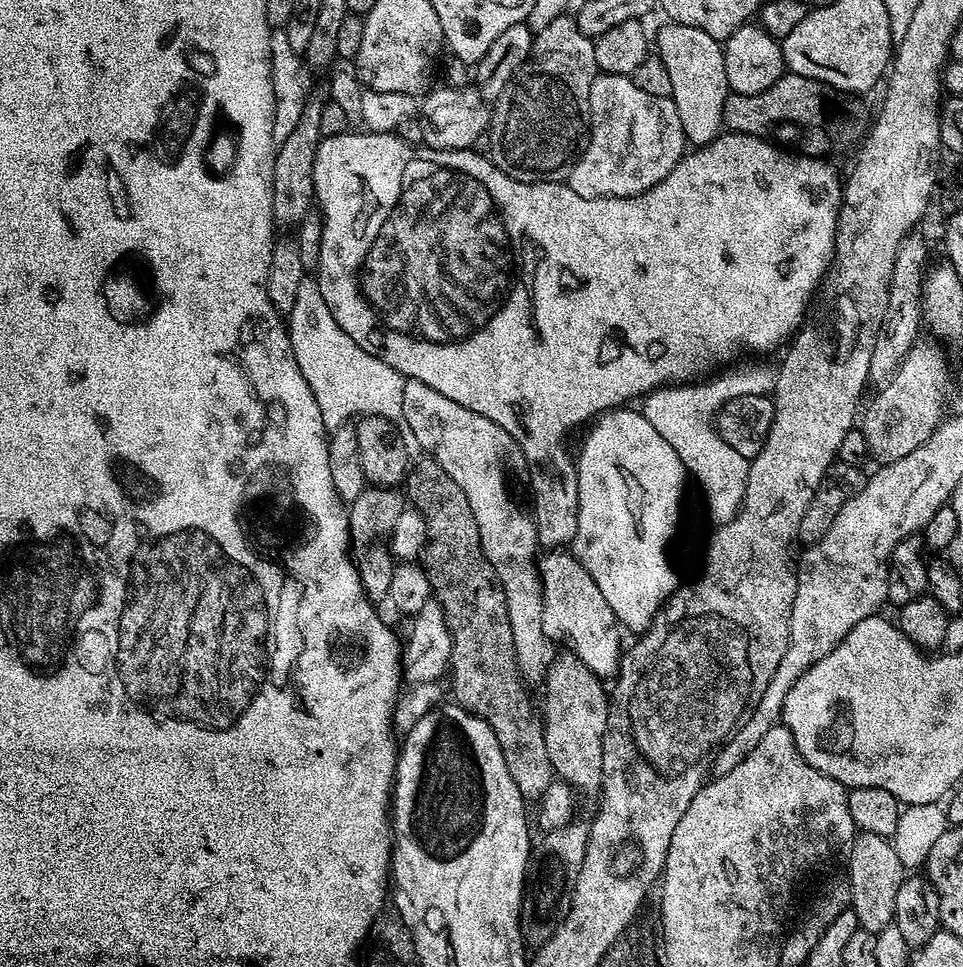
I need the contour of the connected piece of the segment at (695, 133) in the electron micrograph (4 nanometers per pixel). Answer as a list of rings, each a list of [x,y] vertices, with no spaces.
[[[671,22],[665,23],[654,42],[658,44],[657,55],[669,71],[671,99],[675,102],[678,110],[679,121],[682,122],[682,128],[685,139],[693,147],[704,147],[712,140],[716,139],[721,133],[723,127],[723,114],[725,98],[729,94],[729,86],[726,82],[725,58],[723,45],[706,34],[704,30],[698,30],[696,27],[682,26]]]

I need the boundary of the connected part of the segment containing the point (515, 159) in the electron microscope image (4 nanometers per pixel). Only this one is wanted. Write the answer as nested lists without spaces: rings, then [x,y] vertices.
[[[571,15],[554,18],[550,26],[535,33],[531,56],[510,78],[509,84],[495,100],[490,112],[486,152],[492,164],[518,182],[558,184],[567,181],[573,166],[578,163],[580,155],[588,145],[590,86],[595,82],[597,75],[593,37],[582,34]]]

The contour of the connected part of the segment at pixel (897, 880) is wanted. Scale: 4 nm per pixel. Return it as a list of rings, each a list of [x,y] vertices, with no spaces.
[[[860,832],[851,841],[847,852],[846,883],[848,892],[852,895],[850,911],[858,918],[860,927],[879,934],[882,929],[893,927],[895,902],[899,887],[906,879],[906,869],[902,866],[901,859],[898,858],[898,850],[894,850],[891,839],[886,836]]]

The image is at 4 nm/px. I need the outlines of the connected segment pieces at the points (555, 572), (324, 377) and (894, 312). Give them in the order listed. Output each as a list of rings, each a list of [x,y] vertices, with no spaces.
[[[554,550],[547,553],[539,561],[538,567],[541,571],[541,581],[544,586],[544,606],[543,606],[543,629],[550,640],[565,637],[570,640],[575,655],[586,665],[596,676],[603,679],[611,679],[619,672],[620,657],[624,645],[622,646],[621,625],[616,618],[609,603],[602,595],[598,584],[588,569],[582,565],[580,560],[571,553],[562,550]]]
[[[305,278],[298,286],[298,298],[294,298],[294,310],[287,313],[286,327],[288,338],[292,341],[292,359],[318,402],[325,429],[335,430],[343,424],[366,416],[381,416],[393,422],[401,419],[402,390],[406,377],[392,366],[386,366],[386,362],[374,358],[372,354],[366,354],[366,350],[362,350],[358,342],[351,340],[342,331],[338,322],[334,322],[332,311],[326,306],[322,290],[317,286],[315,279]]]
[[[914,230],[899,244],[898,255],[891,275],[890,299],[887,302],[886,317],[883,318],[878,341],[874,344],[873,357],[868,371],[871,383],[882,384],[891,379],[893,372],[917,343],[918,328],[923,321],[923,277],[926,272],[926,240],[920,230]]]

